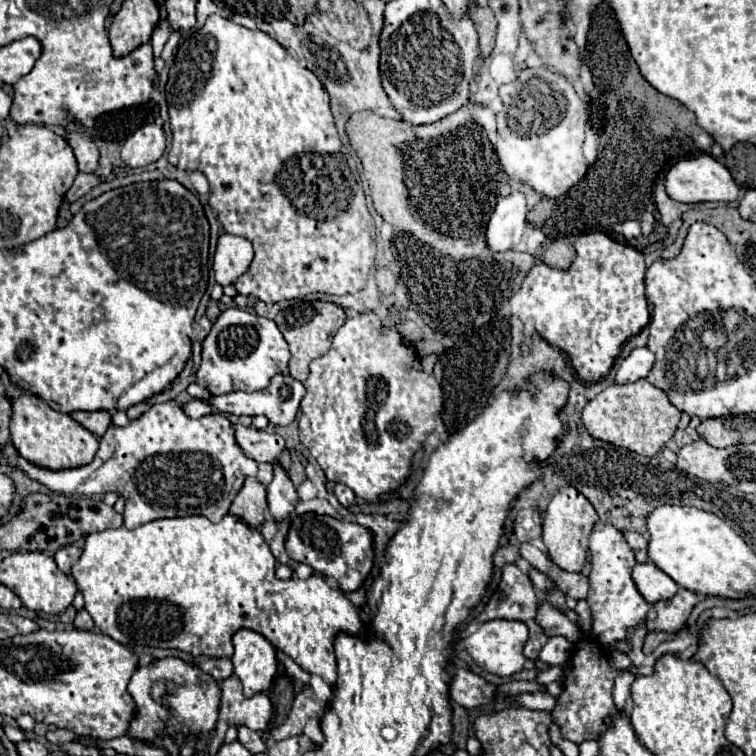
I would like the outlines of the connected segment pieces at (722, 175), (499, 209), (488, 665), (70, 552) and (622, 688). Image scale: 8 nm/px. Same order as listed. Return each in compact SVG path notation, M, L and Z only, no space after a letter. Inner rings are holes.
M700 154L692 160L680 160L676 166L670 168L666 174L666 192L684 204L696 204L696 202L734 202L738 198L740 188L732 180L730 172L724 164L720 164L710 154Z
M520 190L500 196L486 230L488 248L494 252L512 250L524 234L526 212L526 196Z
M488 620L484 624L480 624L480 628L476 632L472 632L464 644L468 654L474 658L474 662L496 676L508 678L514 676L516 672L520 672L524 668L524 646L528 642L528 626L524 622L516 622L516 620Z
M64 546L60 548L56 554L54 554L54 560L58 564L58 568L64 572L64 574L70 574L72 570L72 564L80 558L80 548L78 546Z
M618 670L618 676L614 680L614 688L612 688L612 694L614 694L614 704L618 710L624 710L626 708L626 700L630 696L630 686L634 682L636 674L628 672L628 670Z

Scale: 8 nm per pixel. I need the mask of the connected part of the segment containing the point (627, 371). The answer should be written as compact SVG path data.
M634 348L630 356L622 362L616 374L616 384L628 384L646 378L652 366L654 366L654 354L648 348Z

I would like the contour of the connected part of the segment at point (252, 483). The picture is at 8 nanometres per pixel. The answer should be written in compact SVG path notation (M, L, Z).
M250 476L244 482L242 490L236 494L230 512L250 526L260 526L264 520L264 508L266 508L266 488L254 476Z

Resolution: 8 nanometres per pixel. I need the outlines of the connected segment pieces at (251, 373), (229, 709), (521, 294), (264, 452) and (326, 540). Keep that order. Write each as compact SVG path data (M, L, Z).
M228 308L214 322L202 344L202 364L196 372L196 380L212 394L230 394L238 390L258 392L268 386L274 374L288 374L288 360L288 344L274 320L240 308Z
M238 676L226 678L222 684L220 716L216 724L216 738L224 738L230 726L248 726L250 730L266 730L272 720L272 704L266 694L256 694L246 698L242 694L242 682Z
M604 232L579 234L574 248L576 260L570 270L536 264L524 278L520 290L512 294L510 308L524 322L526 338L538 332L570 356L582 382L596 382L596 378L602 378L612 368L618 346L636 336L650 320L644 296L646 264L636 248L618 244Z
M234 424L232 430L242 452L256 462L278 460L284 452L284 438L278 434L268 434L266 430L256 430L242 424Z
M312 512L296 516L290 522L286 534L286 552L292 560L312 566L318 574L336 578L344 592L352 592L364 582L364 578L372 570L372 558L374 558L372 534L364 526Z

